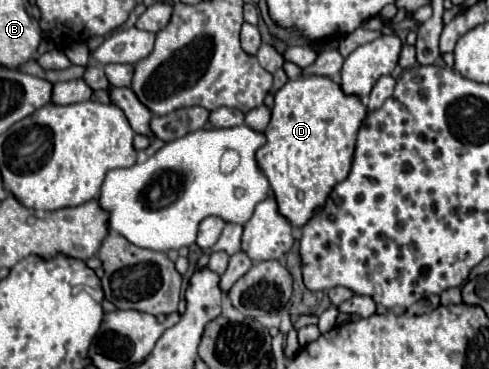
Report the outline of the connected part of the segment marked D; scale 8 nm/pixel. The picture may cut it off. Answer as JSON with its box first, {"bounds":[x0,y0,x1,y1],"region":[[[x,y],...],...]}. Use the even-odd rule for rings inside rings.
{"bounds":[257,76,367,228],"region":[[[305,76],[297,80],[287,80],[283,88],[275,92],[275,102],[271,110],[271,122],[265,130],[267,142],[257,150],[257,164],[265,172],[279,212],[293,224],[303,228],[313,216],[317,206],[323,206],[331,188],[347,178],[351,170],[351,158],[355,152],[355,138],[363,118],[367,116],[367,106],[359,96],[347,96],[339,84],[325,76]]]}

